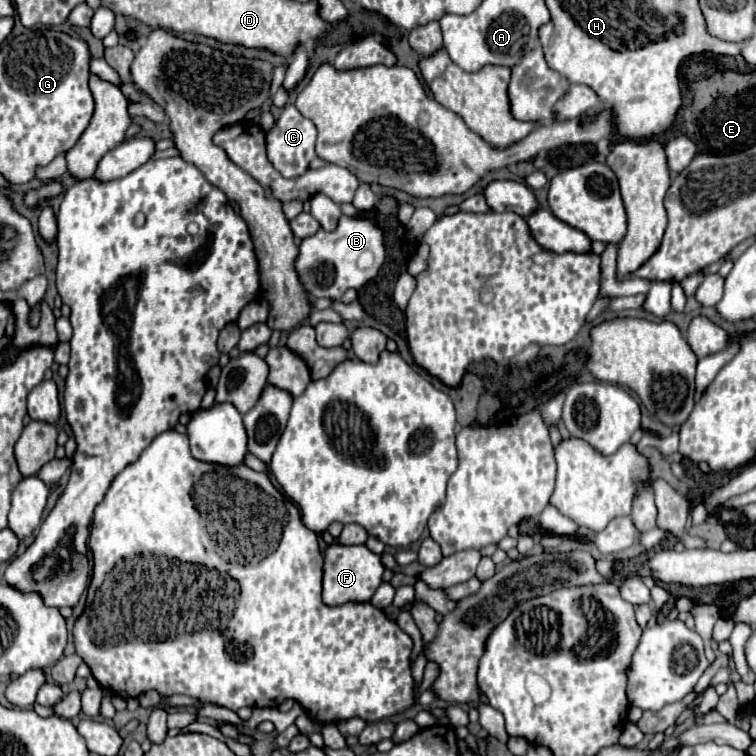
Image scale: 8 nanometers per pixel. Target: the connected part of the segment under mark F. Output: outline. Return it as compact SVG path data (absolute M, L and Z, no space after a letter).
M333 544L325 552L325 578L323 578L323 602L327 606L339 606L347 602L369 602L381 584L383 564L377 554L363 546L341 546Z

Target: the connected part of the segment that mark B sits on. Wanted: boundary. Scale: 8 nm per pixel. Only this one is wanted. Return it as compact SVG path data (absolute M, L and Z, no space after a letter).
M341 216L335 232L325 232L321 228L315 236L301 242L297 256L297 272L311 296L341 300L345 290L361 288L365 282L375 278L383 260L383 230L375 224L375 220Z

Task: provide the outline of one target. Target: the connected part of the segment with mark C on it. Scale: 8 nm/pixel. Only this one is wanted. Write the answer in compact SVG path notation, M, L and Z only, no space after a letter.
M285 106L283 114L279 116L277 124L273 126L273 130L267 134L267 154L269 154L269 162L285 176L285 178L295 178L301 176L303 172L307 172L309 162L315 158L315 138L317 138L317 130L315 124L311 120L307 120L295 106Z

